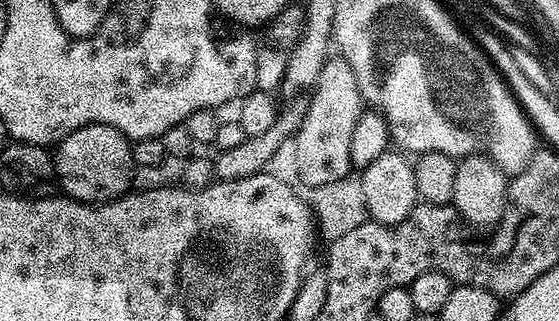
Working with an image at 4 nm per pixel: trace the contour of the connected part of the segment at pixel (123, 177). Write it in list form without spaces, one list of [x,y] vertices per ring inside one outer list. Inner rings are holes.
[[[89,124],[65,136],[57,145],[54,171],[61,191],[72,200],[82,200],[85,204],[105,204],[107,200],[117,200],[131,187],[130,179],[136,173],[131,141],[112,126]]]

